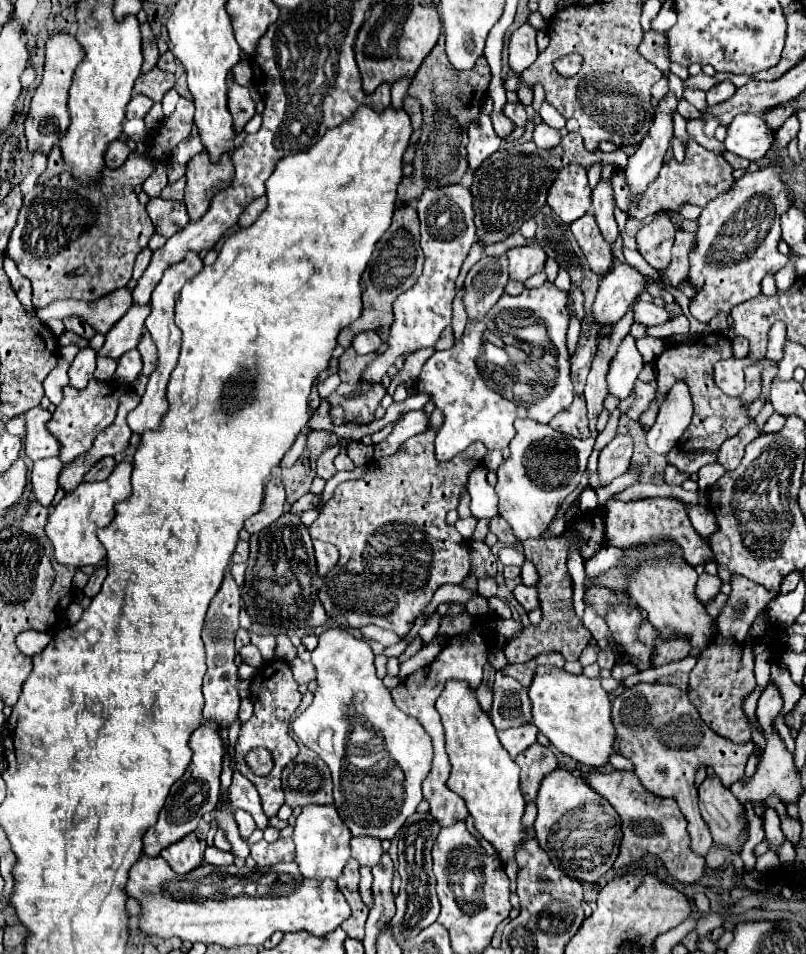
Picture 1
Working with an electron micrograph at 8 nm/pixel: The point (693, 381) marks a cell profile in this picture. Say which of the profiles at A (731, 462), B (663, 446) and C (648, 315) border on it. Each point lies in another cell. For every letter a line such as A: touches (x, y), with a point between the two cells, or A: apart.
A: touches (732, 436)
B: touches (667, 395)
C: apart

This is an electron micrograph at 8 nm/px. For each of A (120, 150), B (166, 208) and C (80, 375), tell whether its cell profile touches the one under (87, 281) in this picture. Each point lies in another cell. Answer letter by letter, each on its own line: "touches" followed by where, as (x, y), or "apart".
A: touches (122, 164)
B: touches (150, 218)
C: apart

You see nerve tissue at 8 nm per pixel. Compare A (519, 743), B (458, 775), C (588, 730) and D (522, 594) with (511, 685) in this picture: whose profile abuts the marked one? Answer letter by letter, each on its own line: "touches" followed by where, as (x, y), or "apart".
A: touches (514, 726)
B: touches (492, 722)
C: touches (531, 704)
D: apart

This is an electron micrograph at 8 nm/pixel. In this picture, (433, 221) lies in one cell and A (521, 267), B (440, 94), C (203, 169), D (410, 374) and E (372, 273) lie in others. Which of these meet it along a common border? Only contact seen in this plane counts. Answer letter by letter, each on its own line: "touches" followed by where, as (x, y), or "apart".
A: apart
B: touches (436, 188)
C: apart
D: touches (419, 350)
E: touches (422, 266)

